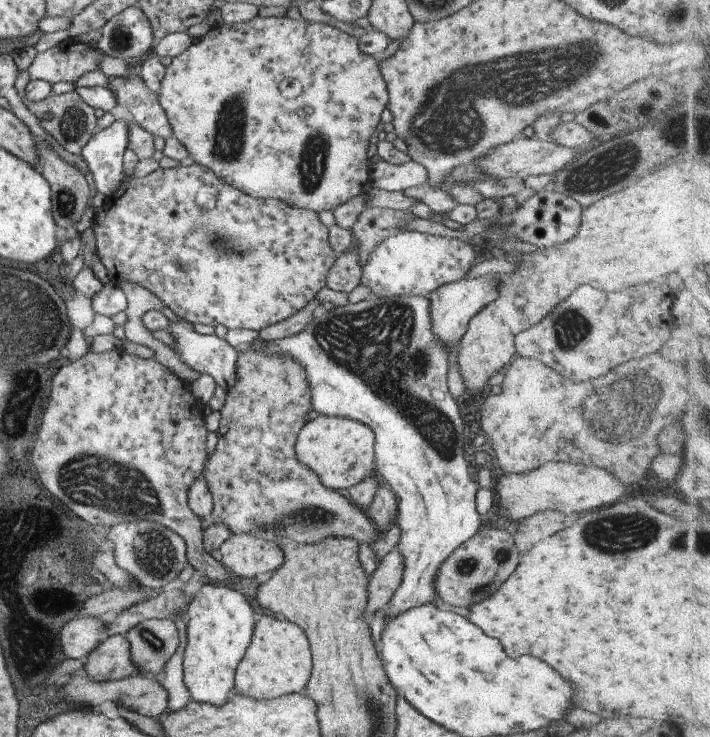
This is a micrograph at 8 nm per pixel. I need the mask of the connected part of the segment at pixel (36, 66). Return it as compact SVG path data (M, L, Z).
M68 40L37 53L27 68L30 79L53 83L75 84L75 80L85 74L99 70L97 62L105 56L99 48L87 43Z

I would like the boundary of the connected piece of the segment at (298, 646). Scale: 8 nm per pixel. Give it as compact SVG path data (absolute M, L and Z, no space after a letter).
M263 614L256 617L249 646L234 670L234 688L240 695L258 701L303 693L311 669L310 646L301 628L291 621Z

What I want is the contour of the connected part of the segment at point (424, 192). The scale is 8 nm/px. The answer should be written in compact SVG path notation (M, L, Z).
M421 185L405 188L402 193L406 197L418 199L427 205L432 212L437 213L440 222L444 226L452 230L460 229L460 224L449 218L450 210L457 206L458 203L446 191L440 188L430 188L428 185Z

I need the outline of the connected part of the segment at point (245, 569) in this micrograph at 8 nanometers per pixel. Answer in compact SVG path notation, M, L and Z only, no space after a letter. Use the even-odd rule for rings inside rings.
M229 535L229 538L218 549L221 553L219 565L223 565L237 577L246 578L249 581L253 580L259 572L272 574L284 561L282 550L276 544L252 535Z

